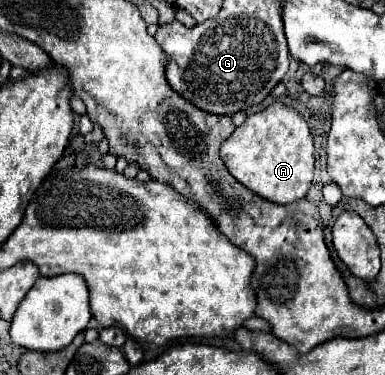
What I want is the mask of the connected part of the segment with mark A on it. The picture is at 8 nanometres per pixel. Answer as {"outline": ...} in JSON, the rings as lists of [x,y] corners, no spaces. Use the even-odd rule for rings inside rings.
{"outline":[[[282,102],[270,104],[238,126],[220,146],[220,158],[232,176],[258,196],[286,204],[306,196],[314,172],[314,142],[304,118]]]}

